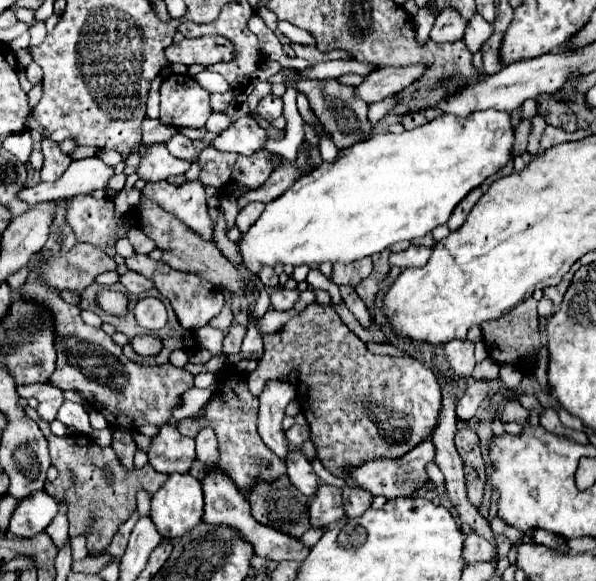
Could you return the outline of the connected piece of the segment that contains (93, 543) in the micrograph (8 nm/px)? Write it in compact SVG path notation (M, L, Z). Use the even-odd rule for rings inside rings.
M28 407L28 415L40 425L42 433L48 439L50 459L52 465L58 469L58 479L52 483L46 483L46 493L54 499L64 499L68 503L68 521L70 521L70 537L86 533L88 537L88 553L92 557L102 555L106 547L110 545L116 529L126 523L126 519L136 509L136 493L145 489L152 496L158 487L164 485L164 479L168 479L166 473L158 473L154 467L144 465L140 469L128 471L116 451L112 447L100 447L86 435L66 435L56 437L48 423L40 419L36 409ZM104 469L110 471L110 477L104 473Z

